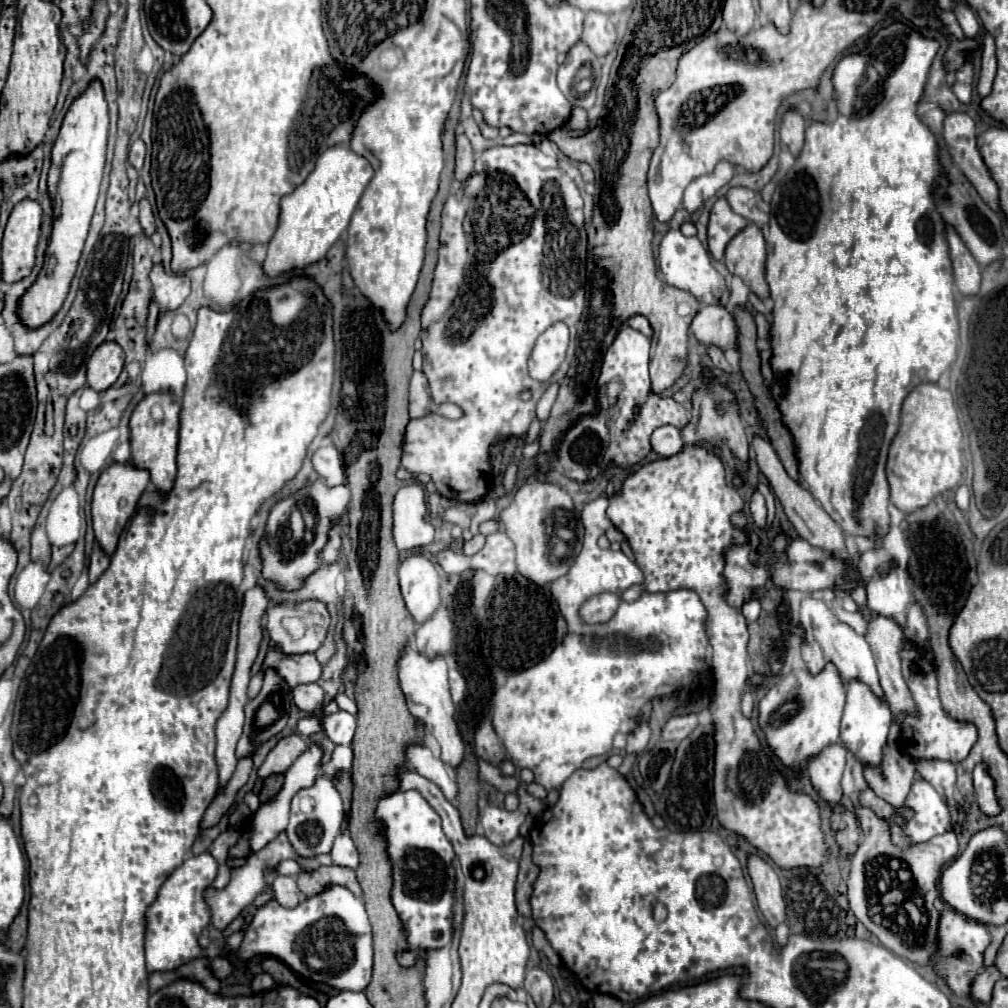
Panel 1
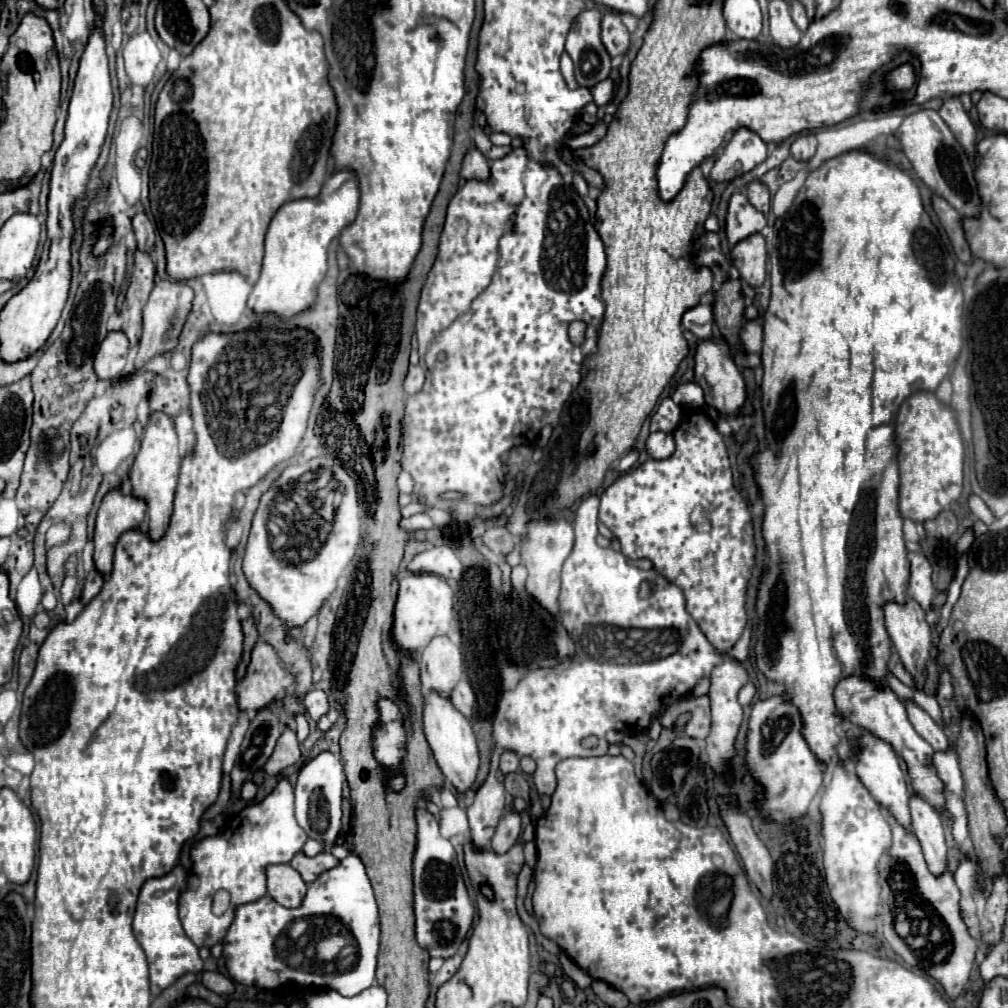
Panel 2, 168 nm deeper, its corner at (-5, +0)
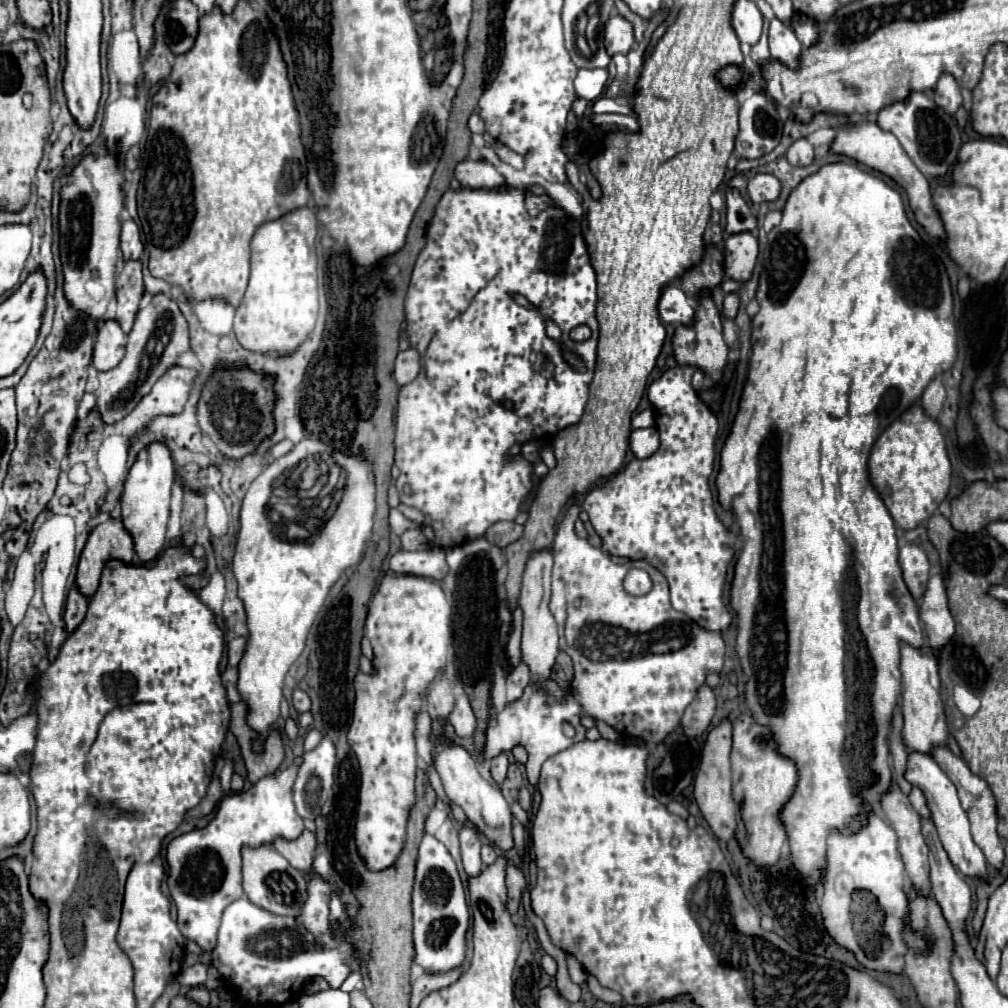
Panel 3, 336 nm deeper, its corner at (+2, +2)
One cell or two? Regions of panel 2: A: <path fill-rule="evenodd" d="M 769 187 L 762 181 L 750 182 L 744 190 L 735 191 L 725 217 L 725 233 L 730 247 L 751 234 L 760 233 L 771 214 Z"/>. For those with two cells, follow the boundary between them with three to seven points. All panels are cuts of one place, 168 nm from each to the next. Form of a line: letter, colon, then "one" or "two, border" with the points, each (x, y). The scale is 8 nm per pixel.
A: two, border (744, 190), (744, 195), (749, 203), (767, 216)

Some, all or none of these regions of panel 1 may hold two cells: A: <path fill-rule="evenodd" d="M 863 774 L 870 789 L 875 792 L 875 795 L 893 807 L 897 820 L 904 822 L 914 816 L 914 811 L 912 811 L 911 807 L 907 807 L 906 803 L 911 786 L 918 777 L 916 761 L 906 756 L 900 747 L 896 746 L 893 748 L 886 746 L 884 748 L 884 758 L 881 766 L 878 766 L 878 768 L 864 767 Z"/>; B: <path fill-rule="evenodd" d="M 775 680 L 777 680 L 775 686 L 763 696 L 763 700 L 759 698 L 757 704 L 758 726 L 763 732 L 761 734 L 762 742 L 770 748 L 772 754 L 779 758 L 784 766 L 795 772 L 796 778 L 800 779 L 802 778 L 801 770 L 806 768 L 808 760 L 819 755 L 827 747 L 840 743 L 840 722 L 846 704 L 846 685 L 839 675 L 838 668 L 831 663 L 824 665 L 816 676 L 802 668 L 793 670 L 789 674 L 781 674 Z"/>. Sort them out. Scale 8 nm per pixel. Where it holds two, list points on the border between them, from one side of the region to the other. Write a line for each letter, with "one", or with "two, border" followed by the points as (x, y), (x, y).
A: one
B: one

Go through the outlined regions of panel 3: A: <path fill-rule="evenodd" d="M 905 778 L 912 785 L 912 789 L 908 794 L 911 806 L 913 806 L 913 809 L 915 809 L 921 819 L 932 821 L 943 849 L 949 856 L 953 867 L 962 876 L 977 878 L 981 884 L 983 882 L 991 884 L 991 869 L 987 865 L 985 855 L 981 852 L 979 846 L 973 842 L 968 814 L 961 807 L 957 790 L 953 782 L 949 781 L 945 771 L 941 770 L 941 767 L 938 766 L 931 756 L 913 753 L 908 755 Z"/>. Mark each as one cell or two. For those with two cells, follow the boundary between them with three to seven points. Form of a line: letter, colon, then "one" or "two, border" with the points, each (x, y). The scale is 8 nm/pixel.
A: two, border (912, 786), (916, 785), (927, 798), (931, 819)

